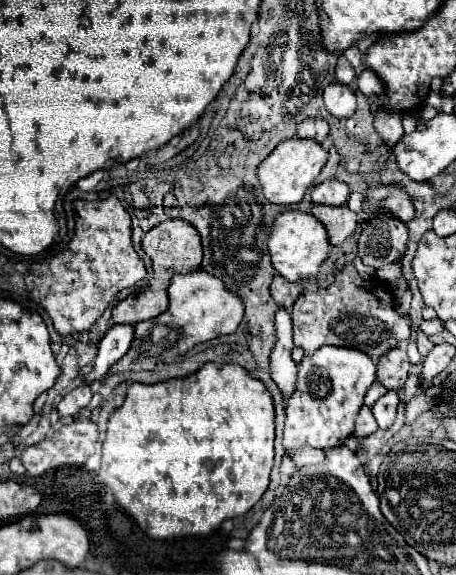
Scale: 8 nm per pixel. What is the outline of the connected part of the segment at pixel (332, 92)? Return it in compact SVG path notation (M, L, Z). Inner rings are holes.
M339 82L329 84L323 92L323 100L329 114L333 114L339 120L351 118L355 114L355 94L351 86L345 86Z

